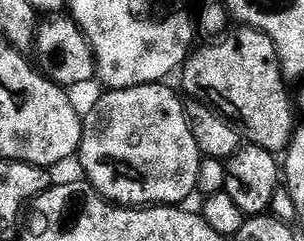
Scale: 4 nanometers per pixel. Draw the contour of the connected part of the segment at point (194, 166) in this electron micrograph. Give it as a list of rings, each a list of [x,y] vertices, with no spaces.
[[[158,82],[155,84],[137,84],[133,88],[115,88],[106,91],[106,96],[101,96],[97,100],[97,105],[83,116],[83,127],[81,130],[81,147],[79,149],[79,161],[85,167],[83,173],[84,179],[93,185],[93,188],[100,196],[105,197],[106,200],[113,204],[120,204],[122,206],[181,206],[186,202],[185,199],[192,194],[197,188],[197,179],[201,176],[201,163],[203,157],[199,146],[195,142],[195,134],[191,134],[191,126],[185,117],[185,104],[182,97],[169,89],[170,85],[165,82]]]

